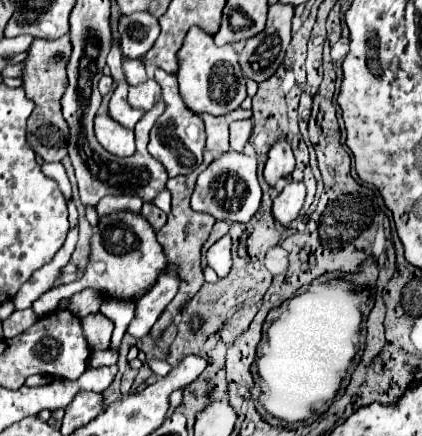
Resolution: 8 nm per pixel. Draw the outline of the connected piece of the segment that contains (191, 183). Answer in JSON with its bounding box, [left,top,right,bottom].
[151,151,227,340]

